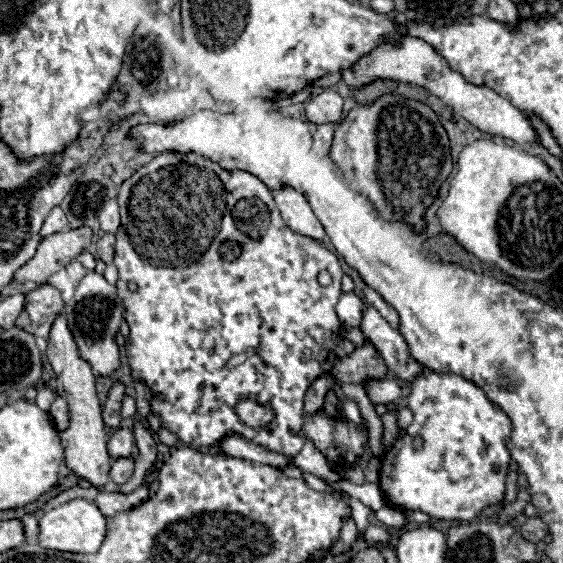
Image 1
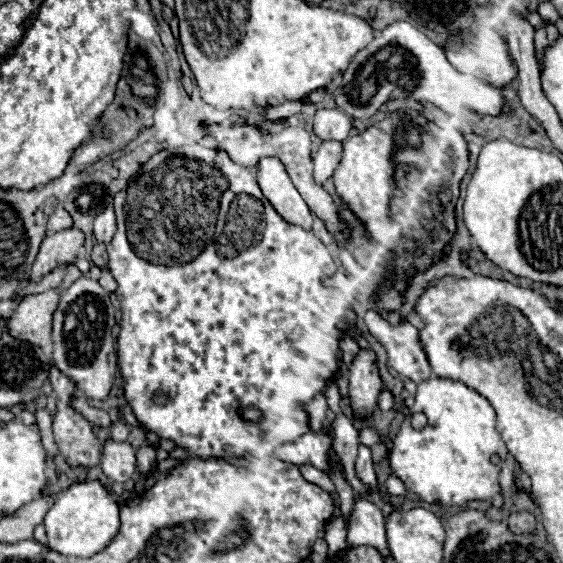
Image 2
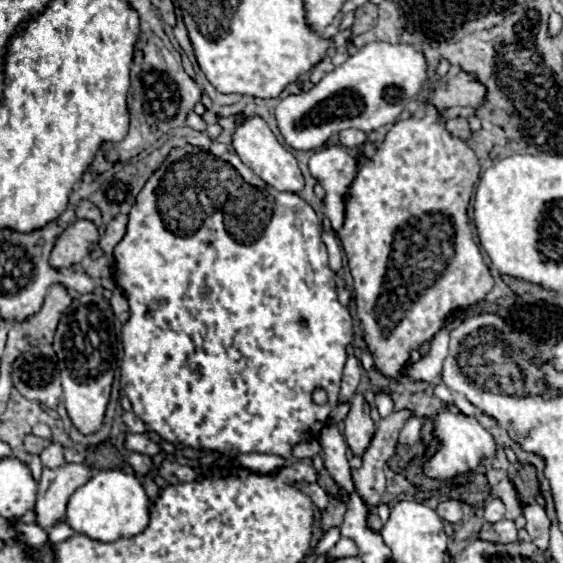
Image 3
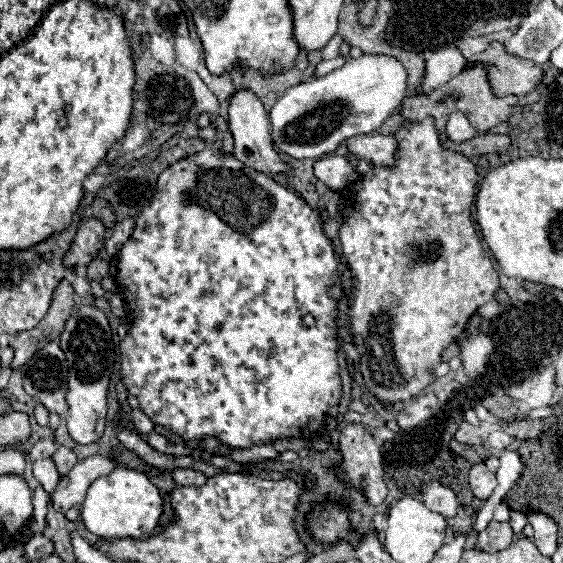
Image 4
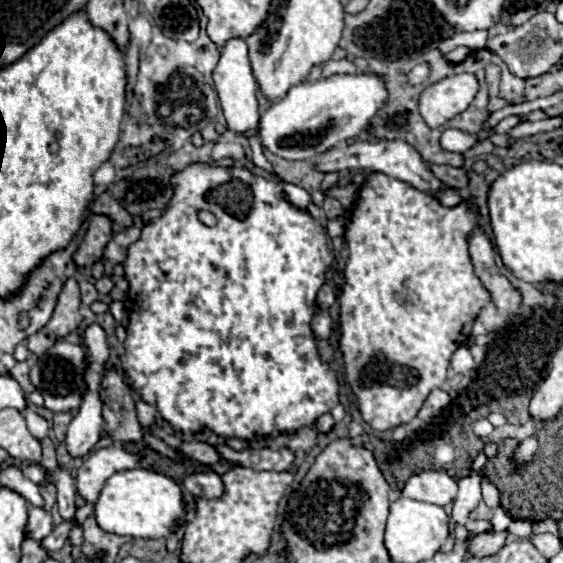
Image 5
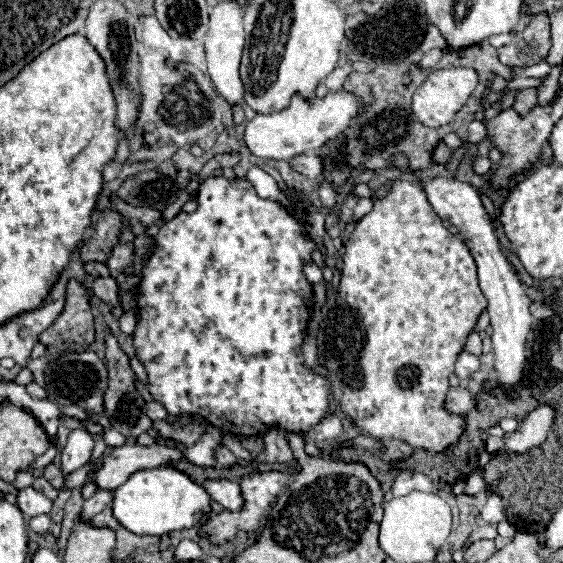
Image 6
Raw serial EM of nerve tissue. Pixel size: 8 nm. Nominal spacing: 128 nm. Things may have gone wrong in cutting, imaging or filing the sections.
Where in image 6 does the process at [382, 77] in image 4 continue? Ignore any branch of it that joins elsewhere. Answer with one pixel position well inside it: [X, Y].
[304, 127]

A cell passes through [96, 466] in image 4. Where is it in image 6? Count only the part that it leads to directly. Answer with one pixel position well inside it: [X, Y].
[128, 458]

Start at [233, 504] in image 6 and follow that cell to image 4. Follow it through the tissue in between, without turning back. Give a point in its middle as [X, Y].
[184, 477]

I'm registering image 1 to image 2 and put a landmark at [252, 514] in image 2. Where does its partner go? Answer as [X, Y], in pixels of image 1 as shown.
[254, 523]

